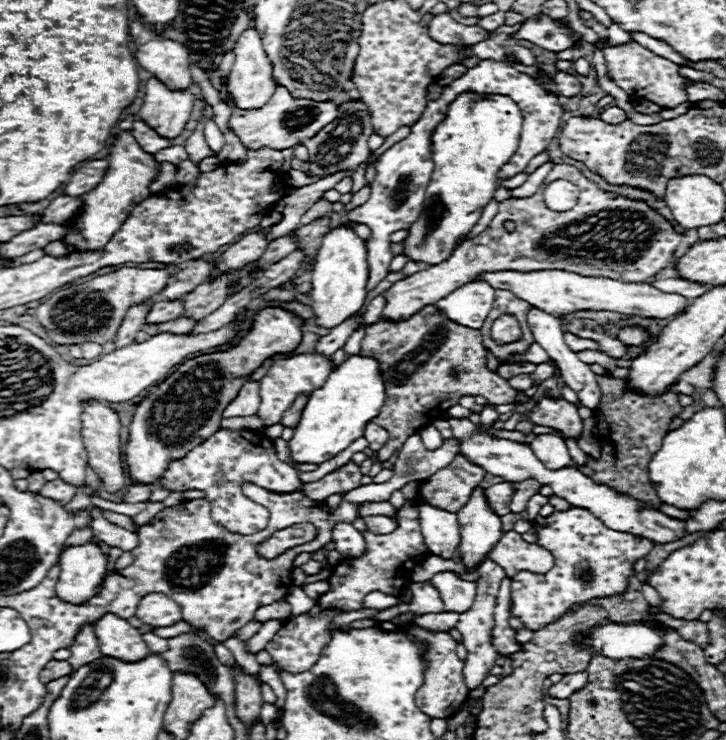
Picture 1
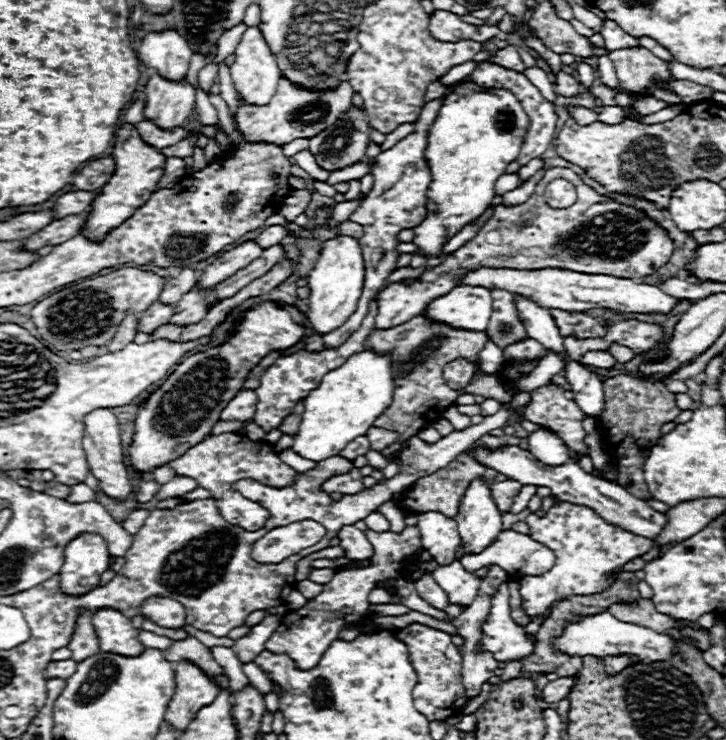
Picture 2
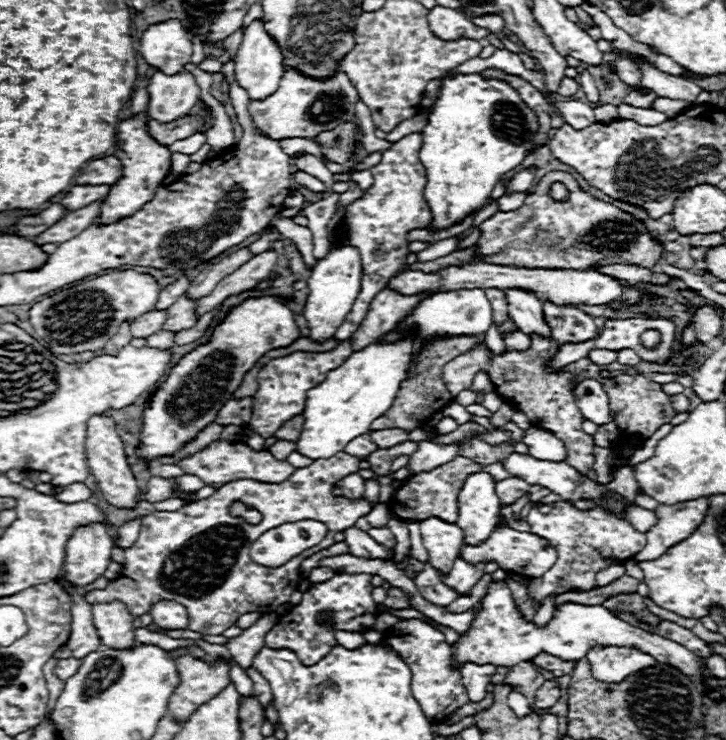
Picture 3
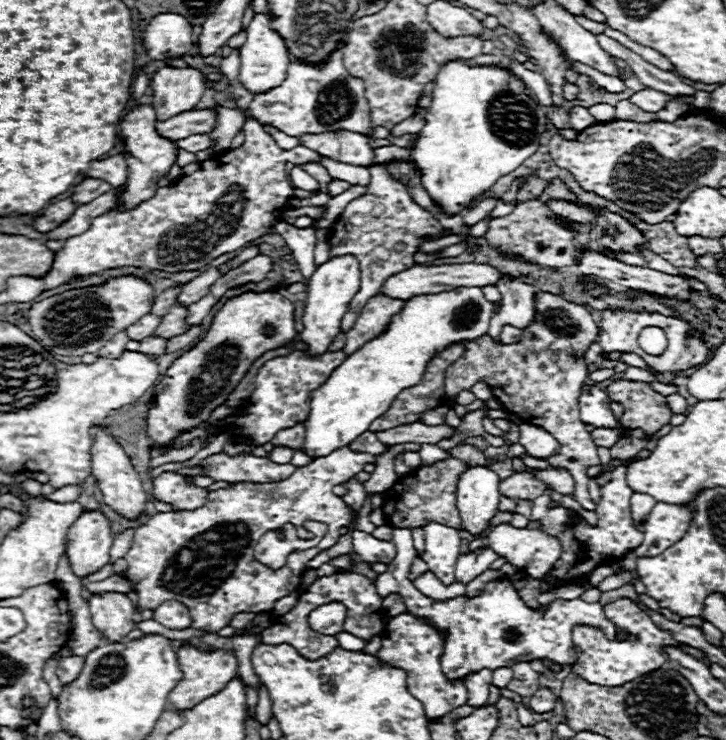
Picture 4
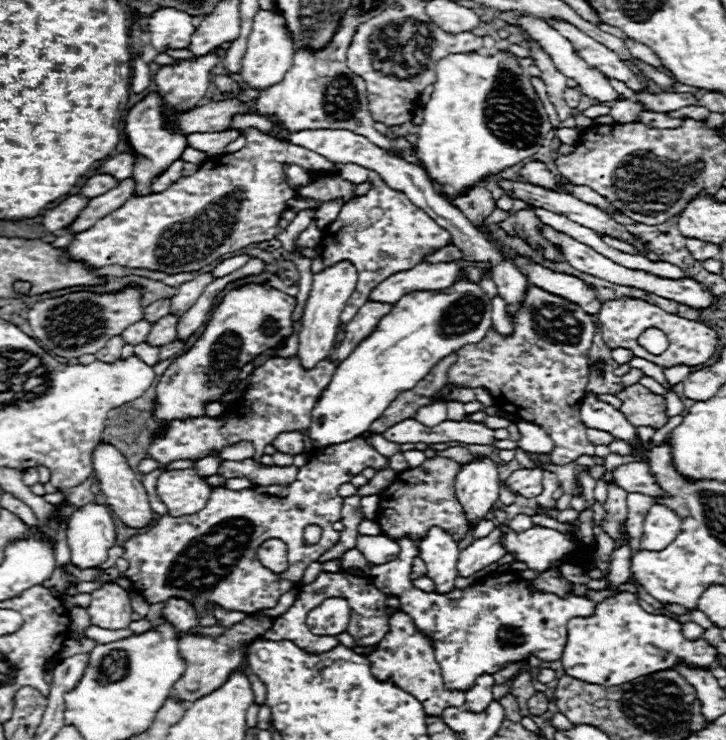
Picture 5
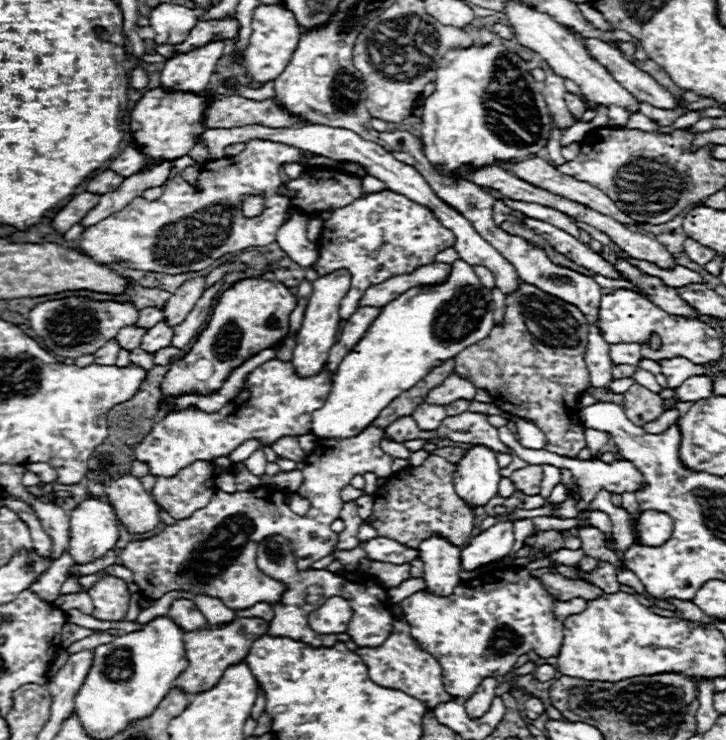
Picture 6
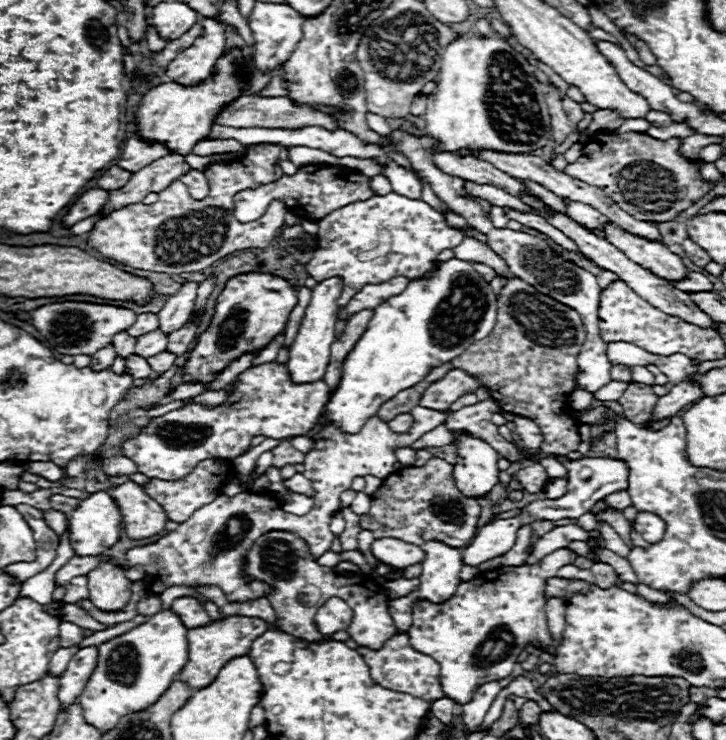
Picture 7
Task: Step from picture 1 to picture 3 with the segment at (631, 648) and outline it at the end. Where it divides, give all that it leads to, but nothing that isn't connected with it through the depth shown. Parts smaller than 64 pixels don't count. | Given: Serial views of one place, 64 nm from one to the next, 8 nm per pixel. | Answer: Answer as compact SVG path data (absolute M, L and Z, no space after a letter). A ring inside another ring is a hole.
M498 582L490 586L490 592L482 600L482 610L472 624L472 630L460 636L460 642L452 646L454 658L458 664L464 662L482 662L494 666L514 666L518 662L530 660L540 652L548 652L552 656L564 660L580 660L592 646L636 646L642 652L654 656L660 664L670 664L690 676L696 684L702 678L702 664L696 654L686 650L682 644L672 642L656 632L642 630L638 626L630 626L620 618L612 616L604 606L580 606L580 604L564 604L554 610L554 618L544 628L532 628L530 622L524 622L506 582Z

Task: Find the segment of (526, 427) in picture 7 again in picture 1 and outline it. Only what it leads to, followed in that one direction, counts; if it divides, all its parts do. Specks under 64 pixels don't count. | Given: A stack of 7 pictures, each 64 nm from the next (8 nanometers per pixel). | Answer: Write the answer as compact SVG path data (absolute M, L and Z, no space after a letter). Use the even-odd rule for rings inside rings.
M538 434L532 442L530 448L534 450L534 454L550 468L550 470L558 470L562 466L570 466L572 458L568 454L568 448L564 444L562 438L554 436L554 434Z

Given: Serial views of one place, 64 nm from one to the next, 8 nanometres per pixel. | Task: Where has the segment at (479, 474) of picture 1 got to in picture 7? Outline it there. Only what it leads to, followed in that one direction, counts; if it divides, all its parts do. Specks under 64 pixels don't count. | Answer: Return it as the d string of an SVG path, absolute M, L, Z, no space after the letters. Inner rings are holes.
M430 458L424 466L416 468L416 466L406 466L396 470L394 474L390 474L382 486L374 492L372 496L372 506L370 512L360 516L360 526L366 530L372 530L376 538L384 538L384 536L394 536L398 540L410 542L410 544L420 544L420 538L424 542L428 540L440 540L448 546L454 548L464 548L470 544L470 540L476 534L478 528L478 516L480 516L480 504L474 498L466 498L460 494L460 490L456 488L454 476L452 476L452 464L448 464L442 458Z

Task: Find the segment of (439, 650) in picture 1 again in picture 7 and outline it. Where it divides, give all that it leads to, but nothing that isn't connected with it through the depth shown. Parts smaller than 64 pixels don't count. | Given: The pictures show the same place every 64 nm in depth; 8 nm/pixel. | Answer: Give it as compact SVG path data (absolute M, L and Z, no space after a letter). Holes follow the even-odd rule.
M394 634L394 638L388 638L380 650L371 650L358 647L356 650L368 664L370 676L380 686L386 686L390 690L402 690L406 694L418 694L418 698L426 698L428 702L434 702L438 698L444 698L442 684L440 684L440 664L430 658L428 654L422 654L410 646L408 634Z

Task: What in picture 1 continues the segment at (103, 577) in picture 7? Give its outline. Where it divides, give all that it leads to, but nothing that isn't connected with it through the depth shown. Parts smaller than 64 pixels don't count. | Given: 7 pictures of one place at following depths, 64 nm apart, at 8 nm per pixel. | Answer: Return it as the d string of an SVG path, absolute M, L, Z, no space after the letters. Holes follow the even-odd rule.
M114 614L102 616L94 624L94 632L104 656L112 656L122 662L138 662L152 654L142 640L142 632Z

